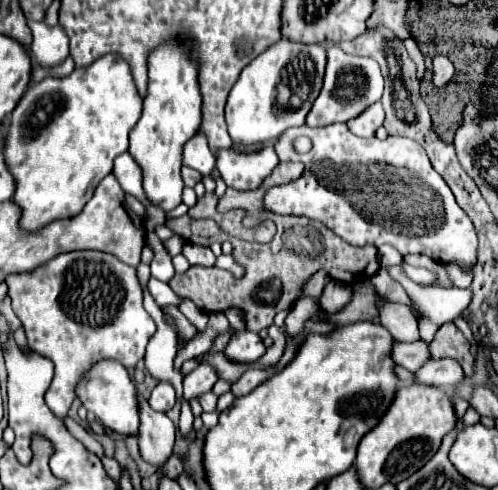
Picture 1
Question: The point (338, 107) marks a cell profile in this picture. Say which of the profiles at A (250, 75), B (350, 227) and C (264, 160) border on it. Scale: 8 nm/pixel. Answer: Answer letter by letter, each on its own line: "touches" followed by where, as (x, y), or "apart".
A: touches (322, 84)
B: touches (325, 125)
C: apart

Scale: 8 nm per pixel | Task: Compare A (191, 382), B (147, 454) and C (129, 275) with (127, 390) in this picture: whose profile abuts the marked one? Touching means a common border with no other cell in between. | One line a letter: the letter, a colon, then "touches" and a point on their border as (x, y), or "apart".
A: apart
B: touches (138, 414)
C: touches (93, 367)

